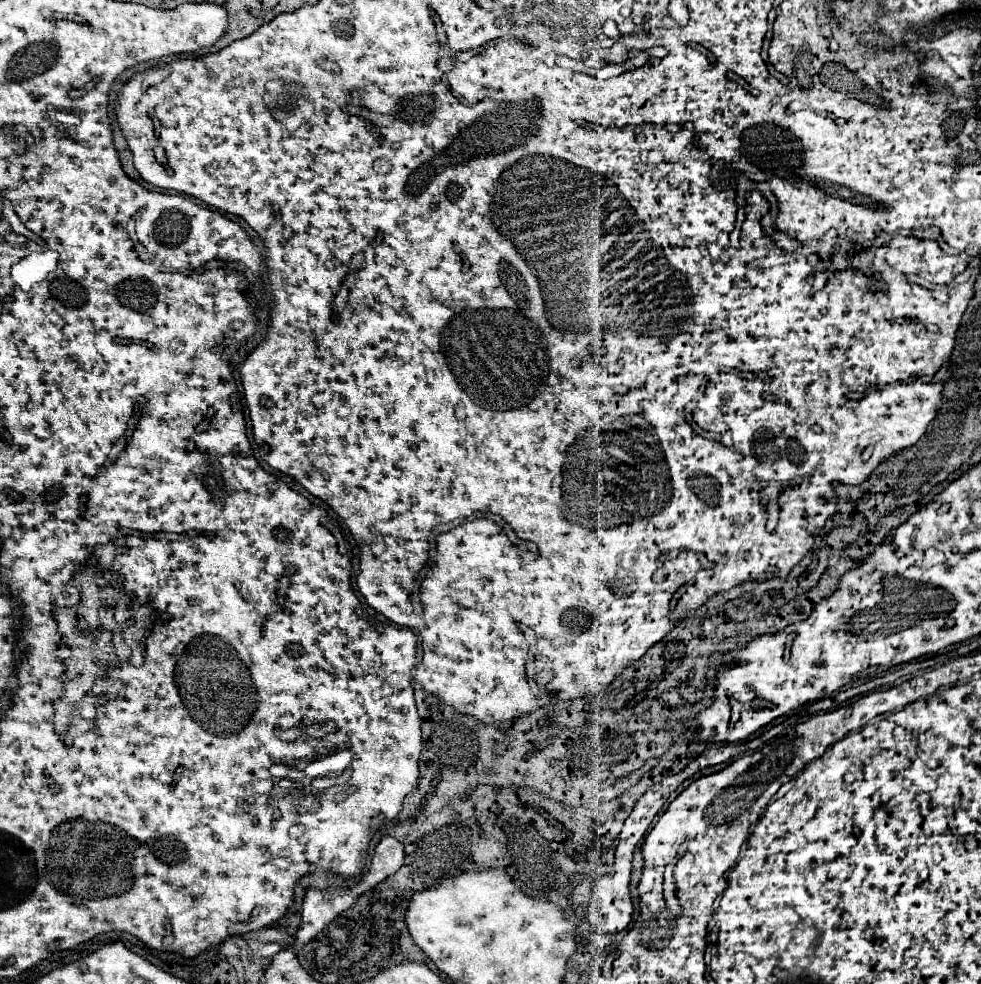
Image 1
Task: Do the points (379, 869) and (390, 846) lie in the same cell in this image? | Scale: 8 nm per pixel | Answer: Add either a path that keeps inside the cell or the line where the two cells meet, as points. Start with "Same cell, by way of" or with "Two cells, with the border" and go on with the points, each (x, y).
Same cell, by way of (383, 858)

